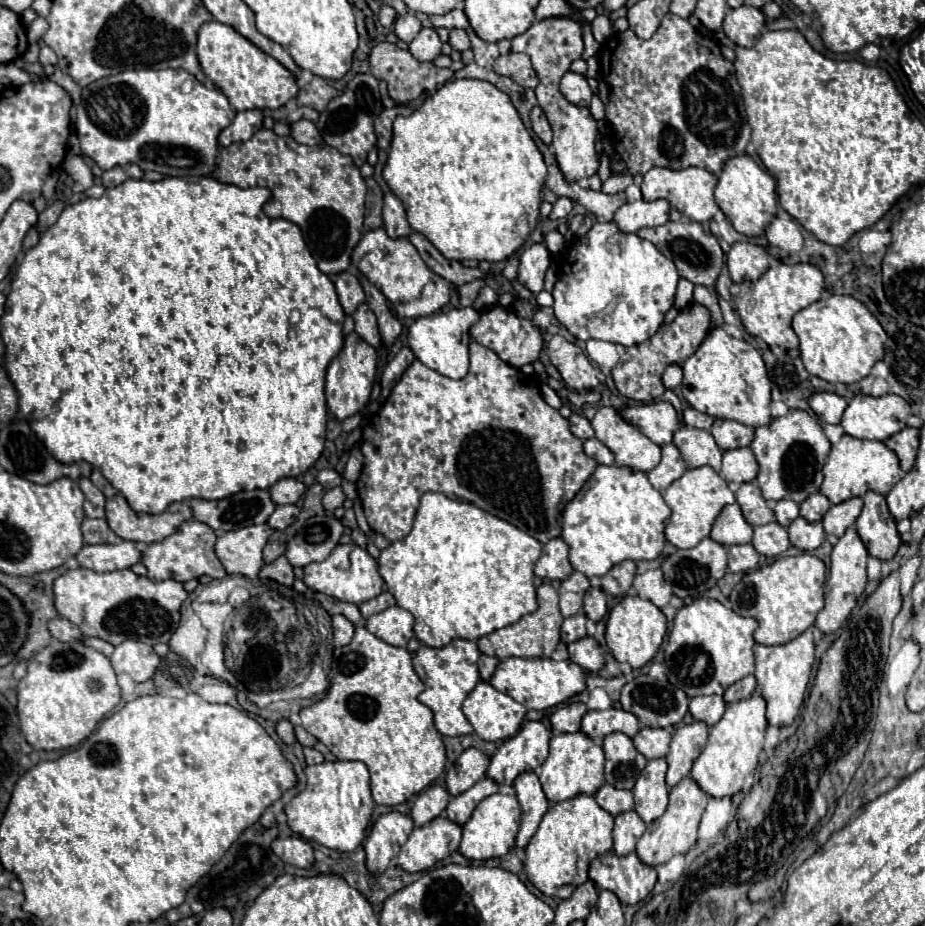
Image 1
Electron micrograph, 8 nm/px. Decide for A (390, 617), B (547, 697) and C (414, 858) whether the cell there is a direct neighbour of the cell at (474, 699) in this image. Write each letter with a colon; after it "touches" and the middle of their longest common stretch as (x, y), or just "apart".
A: apart
B: touches (508, 695)
C: apart

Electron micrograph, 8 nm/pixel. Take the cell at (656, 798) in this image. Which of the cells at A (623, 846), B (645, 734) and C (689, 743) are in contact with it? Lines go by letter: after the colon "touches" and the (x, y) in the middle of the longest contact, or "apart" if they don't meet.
A: touches (638, 816)
B: touches (656, 758)
C: touches (666, 774)

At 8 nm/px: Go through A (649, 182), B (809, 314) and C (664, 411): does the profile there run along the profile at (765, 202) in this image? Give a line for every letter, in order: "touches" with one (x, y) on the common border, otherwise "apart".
A: touches (714, 196)
B: apart
C: apart

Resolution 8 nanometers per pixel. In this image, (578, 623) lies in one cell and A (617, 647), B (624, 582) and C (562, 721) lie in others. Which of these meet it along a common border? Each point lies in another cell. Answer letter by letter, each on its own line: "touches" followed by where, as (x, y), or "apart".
A: apart
B: apart
C: apart

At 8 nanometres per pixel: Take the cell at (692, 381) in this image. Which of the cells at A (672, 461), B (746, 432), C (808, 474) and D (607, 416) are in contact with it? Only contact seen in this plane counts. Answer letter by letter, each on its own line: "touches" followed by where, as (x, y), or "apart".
A: apart
B: touches (735, 421)
C: touches (763, 425)
D: apart

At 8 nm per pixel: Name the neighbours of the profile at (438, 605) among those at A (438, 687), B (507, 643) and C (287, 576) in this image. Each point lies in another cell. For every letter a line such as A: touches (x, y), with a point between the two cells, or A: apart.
A: touches (448, 643)
B: touches (515, 621)
C: apart

